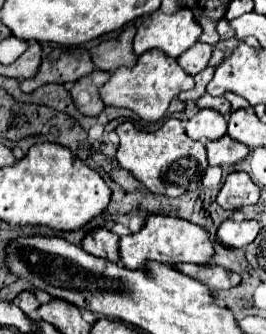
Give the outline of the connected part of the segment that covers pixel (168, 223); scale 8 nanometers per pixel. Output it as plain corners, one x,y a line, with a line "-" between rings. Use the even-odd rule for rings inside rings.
149,215
145,219
145,225
141,231
119,239
119,255
121,255
121,263
127,269
137,269
147,259
155,259
155,261
161,261
167,265
175,265
175,263
207,265
207,261
213,255
213,243
209,239
209,233
203,227
199,227
187,219

